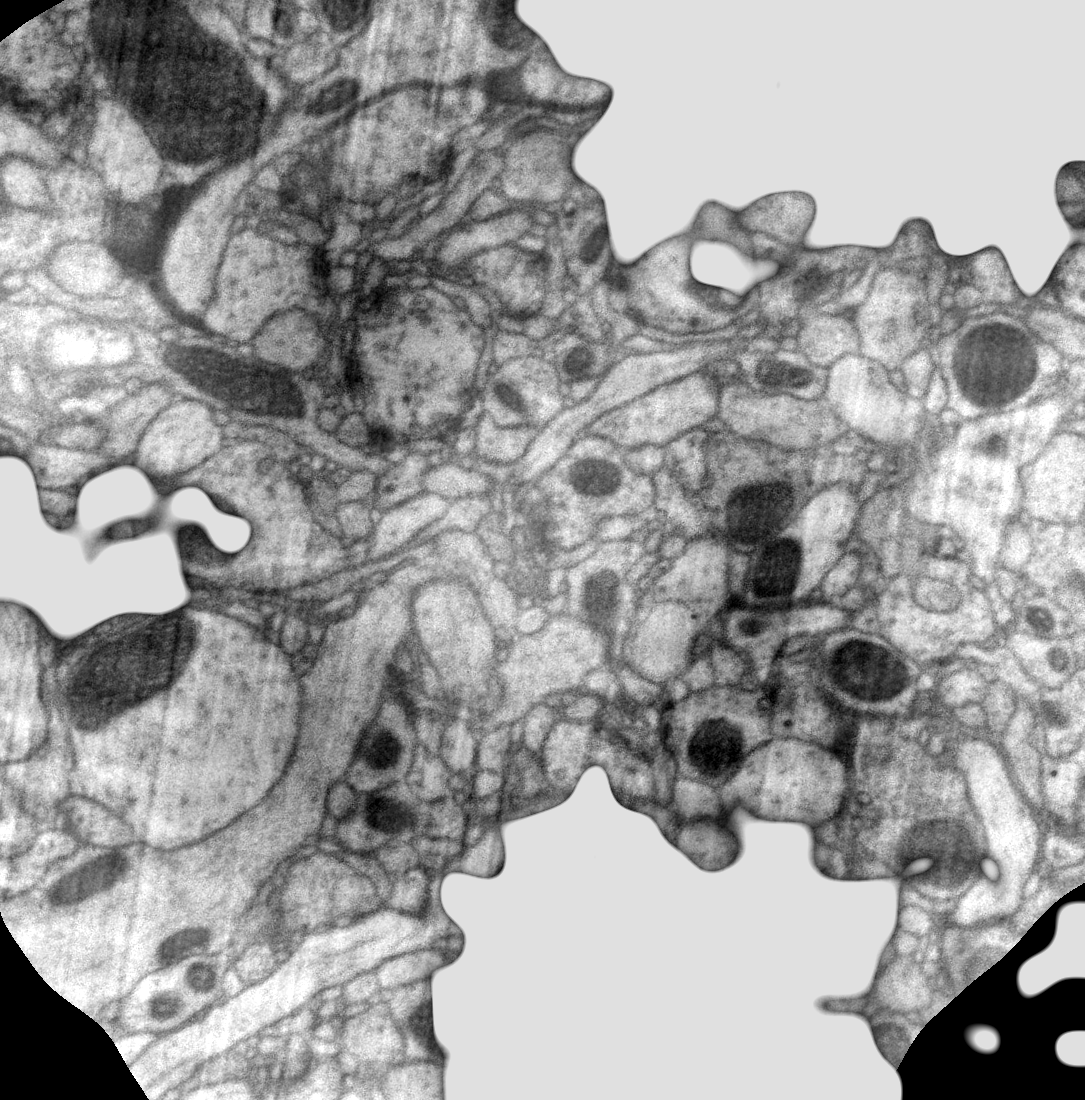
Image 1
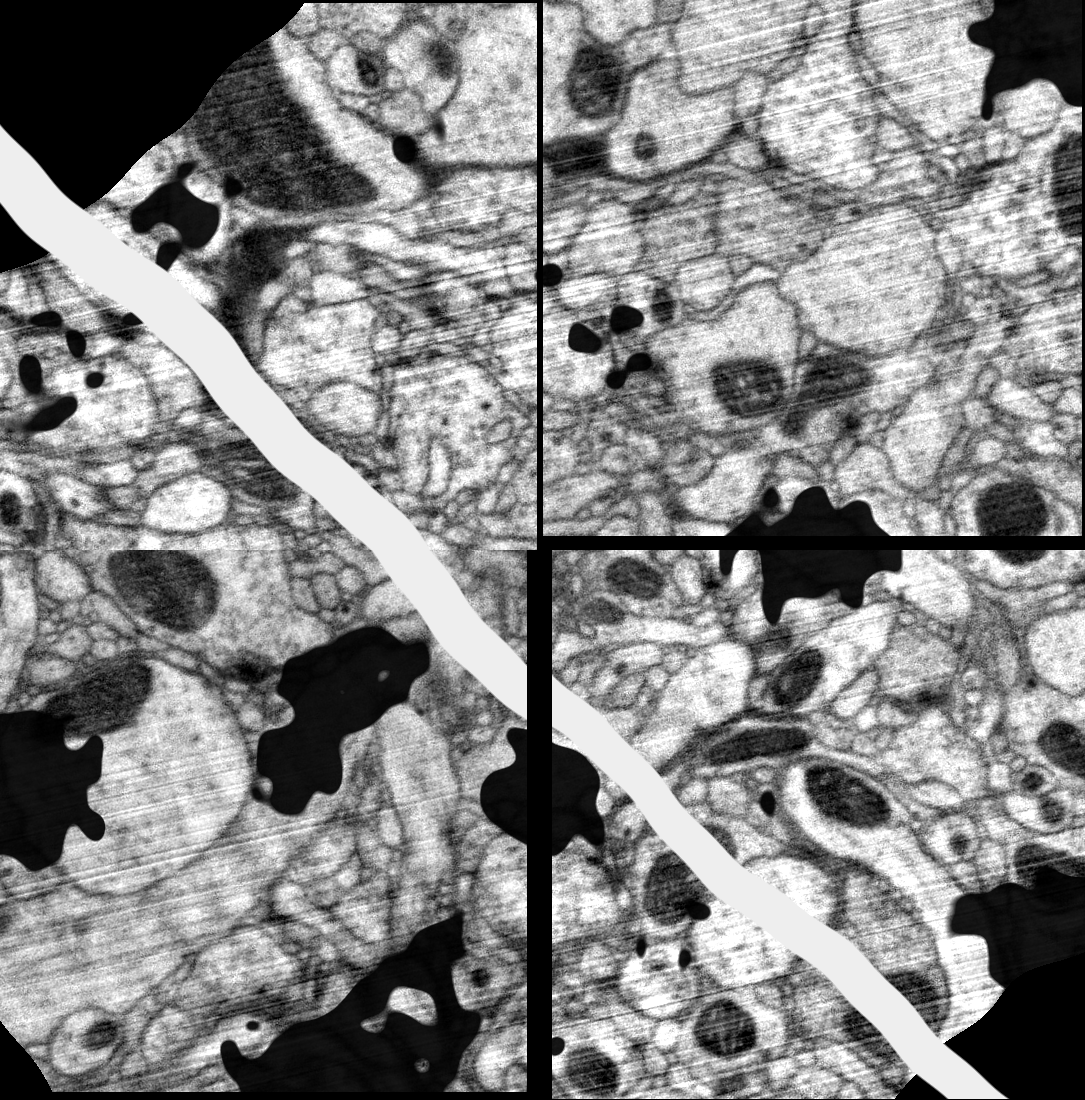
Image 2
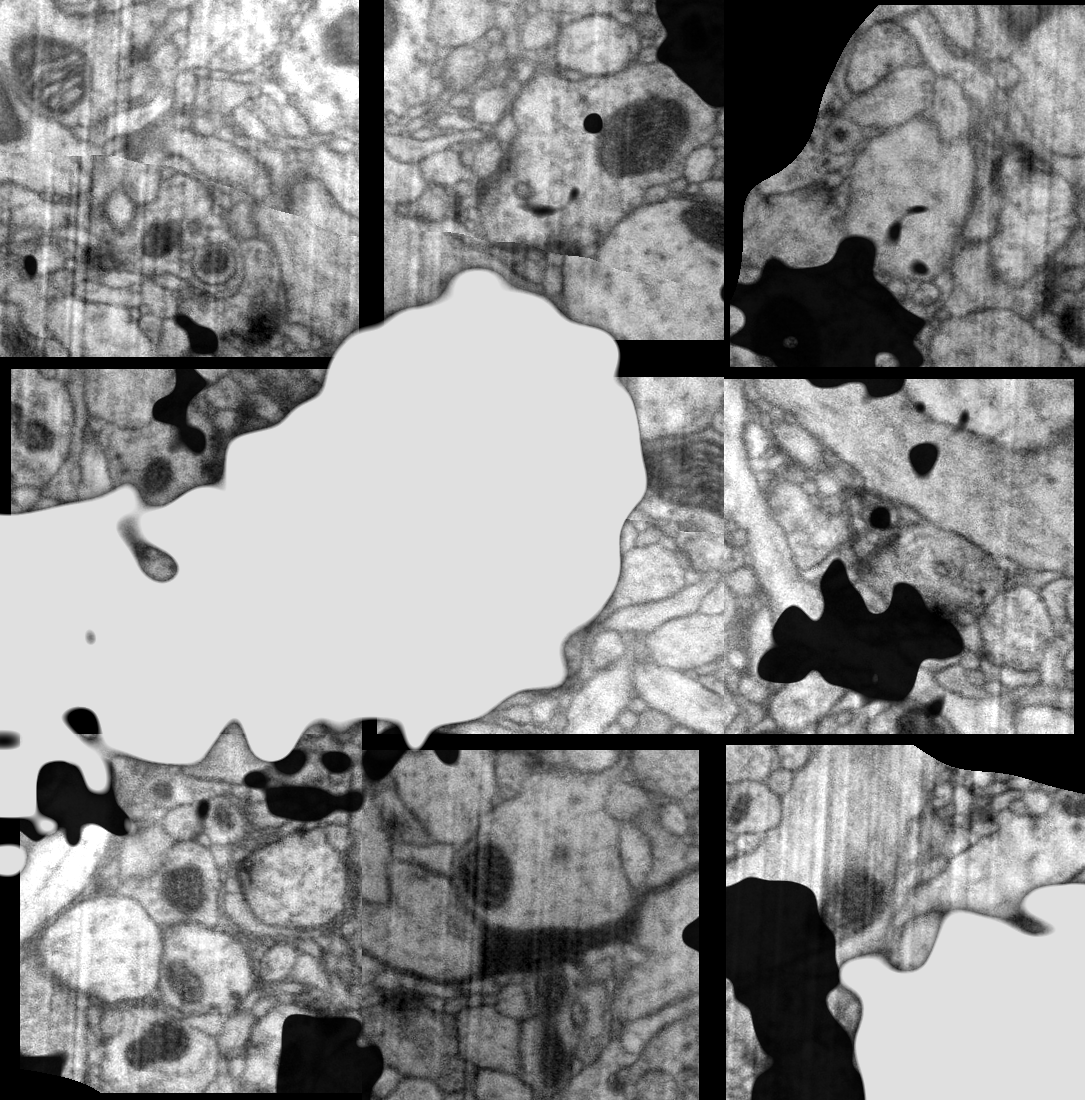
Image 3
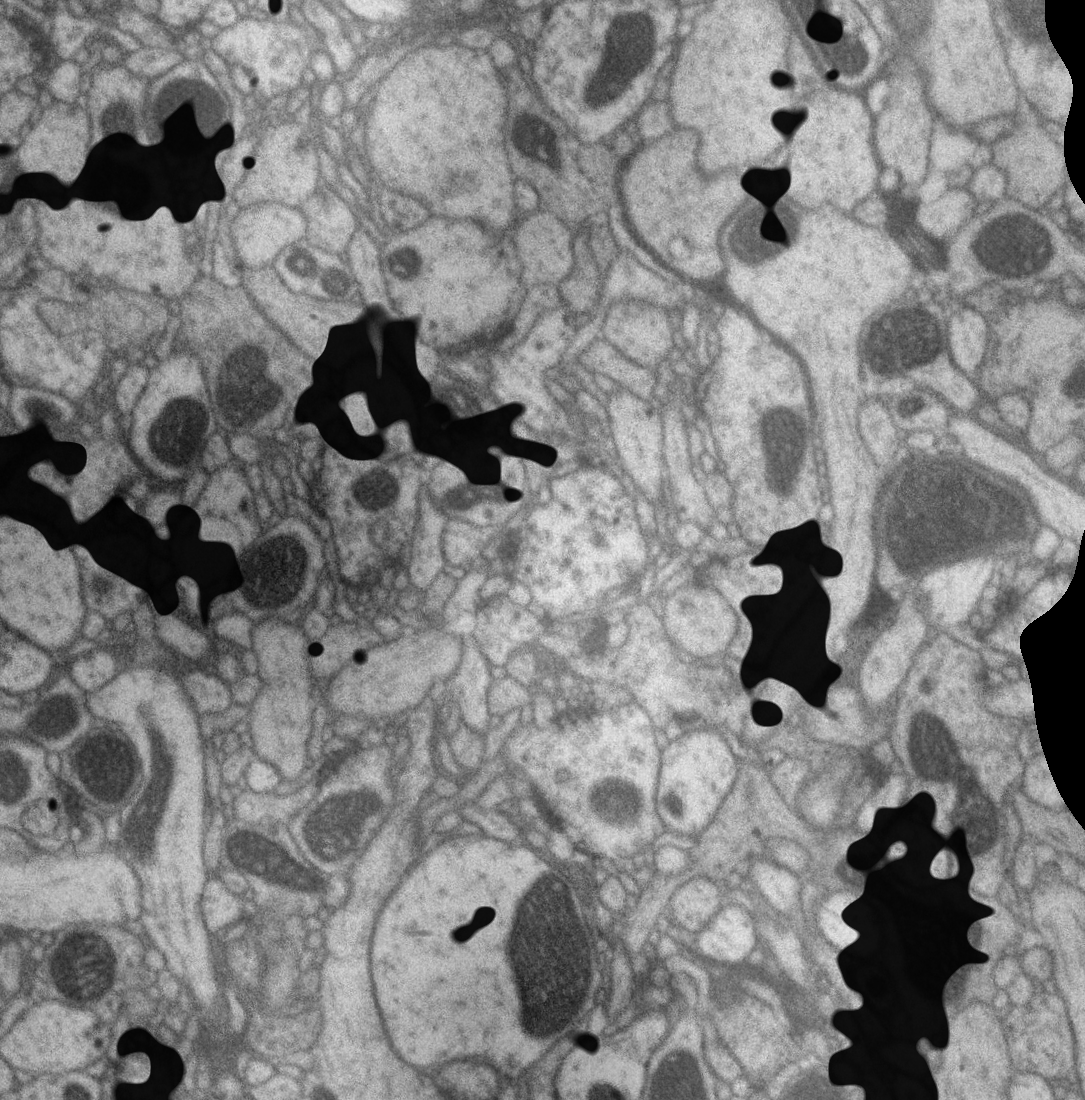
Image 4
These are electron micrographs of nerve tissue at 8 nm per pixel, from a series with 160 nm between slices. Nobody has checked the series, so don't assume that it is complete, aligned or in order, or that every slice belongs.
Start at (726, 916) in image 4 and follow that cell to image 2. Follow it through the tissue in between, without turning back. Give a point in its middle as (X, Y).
(14, 632)

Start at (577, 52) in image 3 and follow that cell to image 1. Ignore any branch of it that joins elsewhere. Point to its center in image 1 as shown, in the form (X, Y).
(185, 433)

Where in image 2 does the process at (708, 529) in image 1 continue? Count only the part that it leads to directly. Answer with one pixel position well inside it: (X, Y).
(685, 571)

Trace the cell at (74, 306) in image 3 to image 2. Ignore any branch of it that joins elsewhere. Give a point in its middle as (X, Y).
(710, 689)

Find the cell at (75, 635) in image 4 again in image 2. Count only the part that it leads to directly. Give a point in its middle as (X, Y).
(743, 935)

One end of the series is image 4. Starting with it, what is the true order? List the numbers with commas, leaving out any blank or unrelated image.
4, 1, 2, 3

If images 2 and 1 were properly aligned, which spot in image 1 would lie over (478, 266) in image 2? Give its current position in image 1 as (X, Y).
(423, 191)

